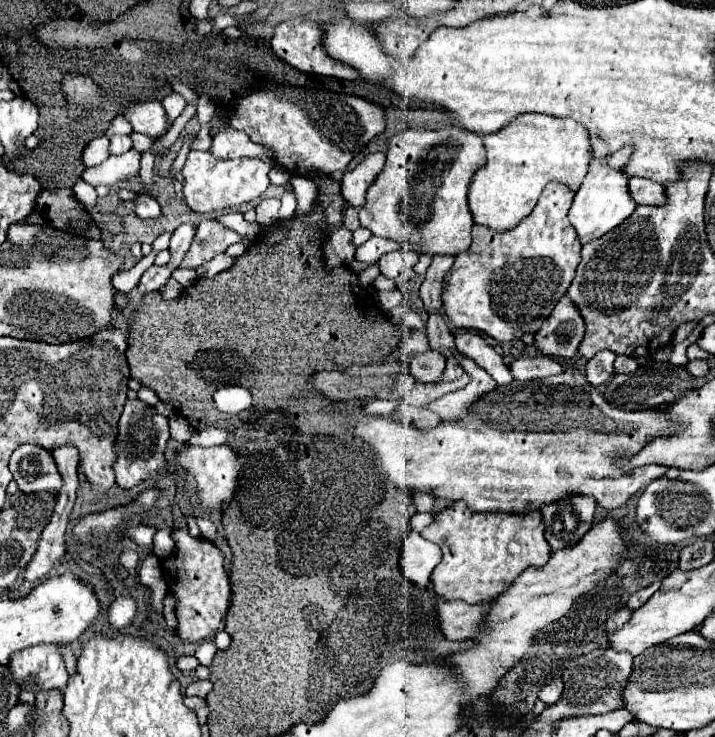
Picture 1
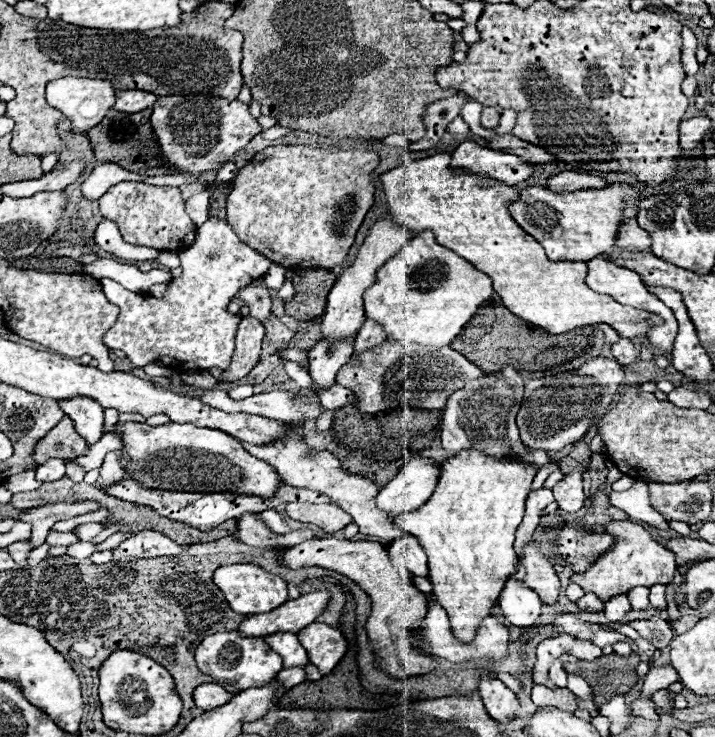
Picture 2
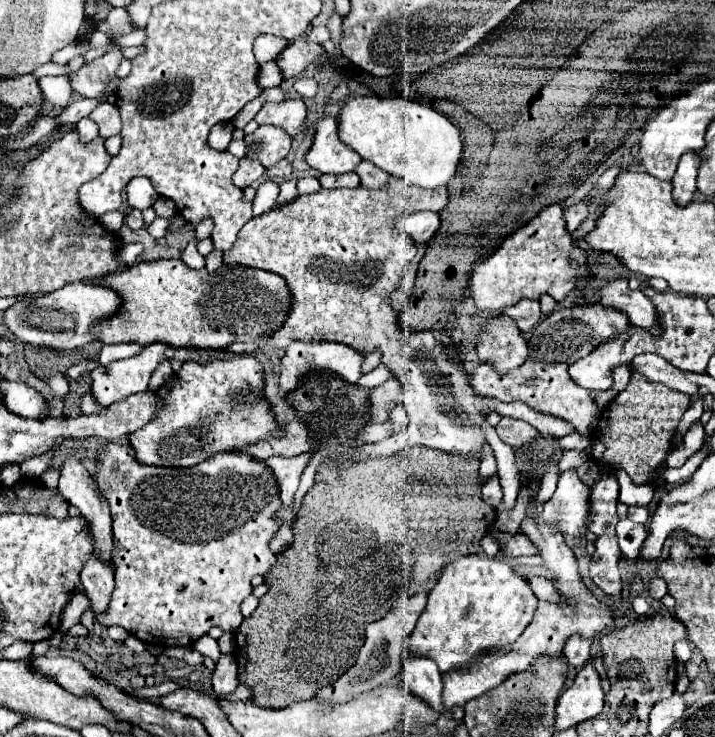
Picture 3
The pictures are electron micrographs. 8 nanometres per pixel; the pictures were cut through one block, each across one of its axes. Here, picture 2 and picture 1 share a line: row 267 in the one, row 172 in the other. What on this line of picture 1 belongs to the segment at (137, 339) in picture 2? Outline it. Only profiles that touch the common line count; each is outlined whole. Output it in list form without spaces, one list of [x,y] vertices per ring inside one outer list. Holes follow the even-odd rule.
[[[190,152],[188,154],[184,167],[181,171],[184,182],[184,196],[188,206],[194,212],[214,212],[214,210],[224,210],[230,206],[240,206],[246,202],[252,202],[256,198],[260,198],[266,188],[270,186],[270,174],[272,166],[266,162],[260,162],[258,158],[236,158],[236,160],[214,160],[210,158],[210,154],[206,152]]]

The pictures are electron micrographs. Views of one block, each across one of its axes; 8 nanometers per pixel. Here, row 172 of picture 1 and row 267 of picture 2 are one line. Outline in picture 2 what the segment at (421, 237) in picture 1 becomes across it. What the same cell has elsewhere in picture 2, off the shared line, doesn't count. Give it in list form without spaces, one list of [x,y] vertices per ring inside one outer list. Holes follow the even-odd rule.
[[[426,230],[386,260],[378,270],[376,282],[364,292],[364,306],[366,316],[384,326],[388,340],[448,346],[492,292],[490,276],[484,276],[458,254],[442,248],[434,240],[434,232]]]

